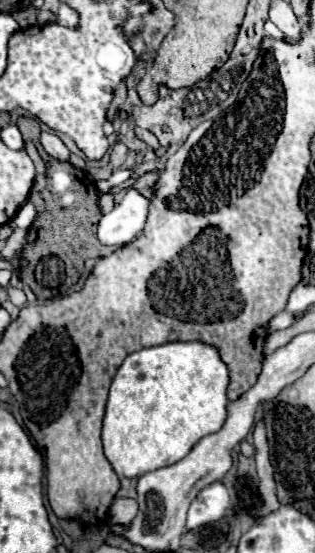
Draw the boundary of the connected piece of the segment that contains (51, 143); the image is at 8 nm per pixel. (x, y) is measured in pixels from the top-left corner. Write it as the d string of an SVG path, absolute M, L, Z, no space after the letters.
M43 131L43 133L41 133L41 145L43 145L43 149L45 149L53 159L59 161L67 161L67 159L69 159L69 149L63 145L63 141L61 141L57 135Z

